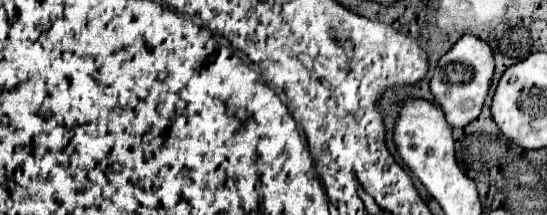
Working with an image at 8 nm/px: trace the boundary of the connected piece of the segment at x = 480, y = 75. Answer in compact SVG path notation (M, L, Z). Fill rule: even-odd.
M462 35L458 43L454 43L452 49L438 59L430 79L430 91L434 95L434 101L444 111L446 121L452 127L466 127L480 115L492 75L494 75L492 51L488 43L484 43L474 35Z

